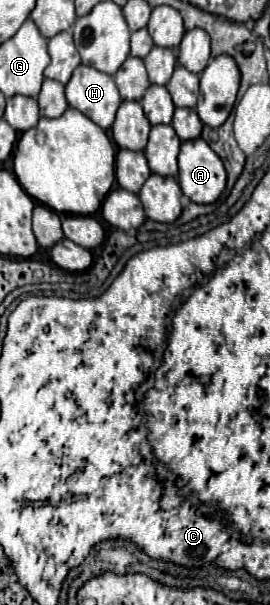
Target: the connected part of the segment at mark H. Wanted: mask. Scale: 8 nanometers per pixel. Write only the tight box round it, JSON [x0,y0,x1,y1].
[66,65,122,129]

